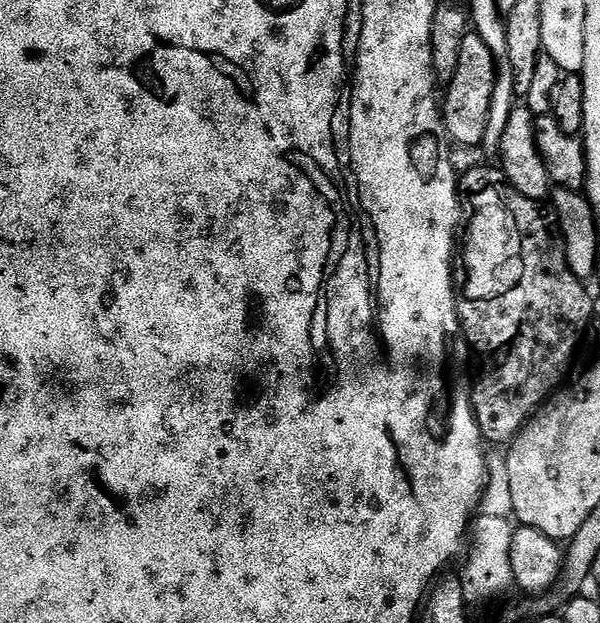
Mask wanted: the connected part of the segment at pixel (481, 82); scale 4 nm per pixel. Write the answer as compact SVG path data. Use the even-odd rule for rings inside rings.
M476 32L465 35L459 48L459 65L447 84L449 90L443 94L443 130L461 146L480 147L483 132L487 132L487 112L491 112L491 92L495 92L495 70L493 57L487 44L479 40Z

